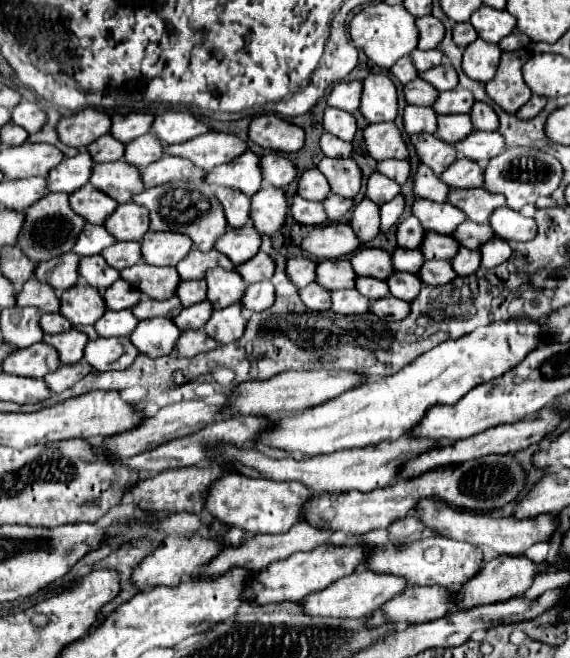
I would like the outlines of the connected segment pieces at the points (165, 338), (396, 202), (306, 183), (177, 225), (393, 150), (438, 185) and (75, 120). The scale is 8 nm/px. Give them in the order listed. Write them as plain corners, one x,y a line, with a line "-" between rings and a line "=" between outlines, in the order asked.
143,319
129,339
147,357
163,357
173,353
179,337
181,329
171,319
=
397,195
389,203
383,203
381,205
381,231
387,233
399,221
403,211
405,211
405,197
403,195
=
309,169
299,177
299,195
311,201
323,201
325,195
329,195
329,181
321,171
=
171,181
159,187
145,189
143,193
133,197
135,203
143,205
149,209
151,217
151,231
175,231
175,233
185,233
193,239
193,243
201,251
211,251
217,243
217,239
227,231
225,223
225,211
221,211
221,203
217,203
215,191
197,181
=
373,123
367,125
365,133
365,145
367,151
373,159
383,161
383,159
407,159
409,149
407,143
401,137
401,131
397,129
395,123
=
423,163
419,165
415,173
415,195
417,197
441,203
447,199
449,191
451,187
445,187
445,183
441,183
441,177
435,177
435,173
429,171
429,167
425,167
=
85,107
69,117
63,117
57,125
59,139
77,149
85,149
101,135
109,133
109,115
95,107

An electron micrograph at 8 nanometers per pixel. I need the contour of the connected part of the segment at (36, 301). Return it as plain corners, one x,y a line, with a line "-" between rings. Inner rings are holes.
29,279
17,293
19,307
39,307
41,313
57,313
61,307
61,297
49,283
39,283
39,279

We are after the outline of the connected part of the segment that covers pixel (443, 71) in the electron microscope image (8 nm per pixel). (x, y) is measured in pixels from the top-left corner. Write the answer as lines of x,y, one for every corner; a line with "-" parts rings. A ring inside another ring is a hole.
453,65
433,67
425,73
419,73
419,77
423,77
433,87
437,87
437,91
449,91
449,89
455,89
459,85
459,77
457,77
457,71

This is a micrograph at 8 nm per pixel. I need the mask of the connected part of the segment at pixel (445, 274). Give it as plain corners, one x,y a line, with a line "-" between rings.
425,261
421,267
421,281
427,285
445,285
457,277
451,261

